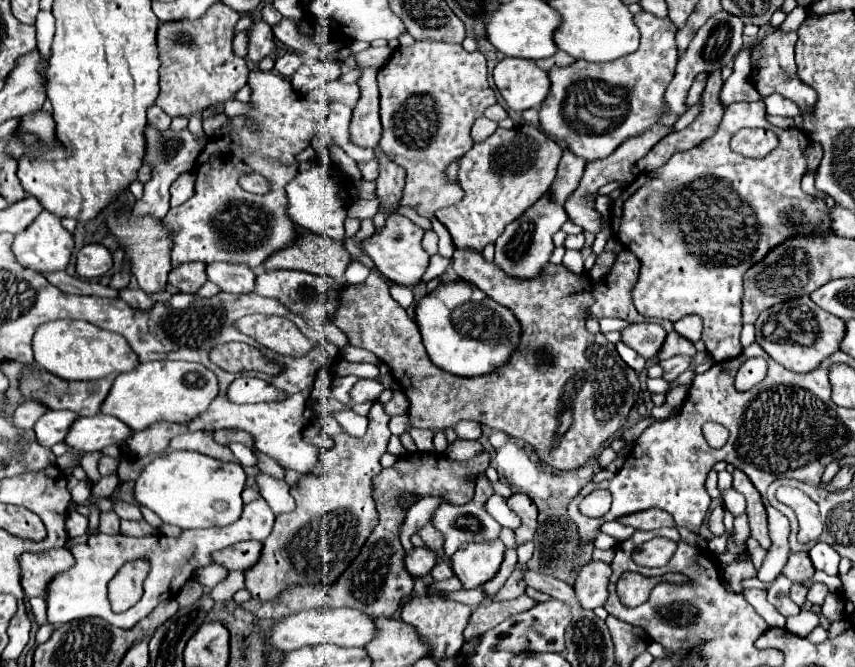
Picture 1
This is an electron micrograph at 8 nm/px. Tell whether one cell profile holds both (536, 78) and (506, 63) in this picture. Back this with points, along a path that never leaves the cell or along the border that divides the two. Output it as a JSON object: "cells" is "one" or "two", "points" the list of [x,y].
{"cells":"one","points":[[520,63]]}

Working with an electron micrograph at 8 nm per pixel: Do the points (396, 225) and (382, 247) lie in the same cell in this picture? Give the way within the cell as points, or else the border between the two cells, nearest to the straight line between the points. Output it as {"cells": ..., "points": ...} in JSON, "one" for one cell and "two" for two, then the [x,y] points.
{"cells":"one","points":[[384,236]]}

